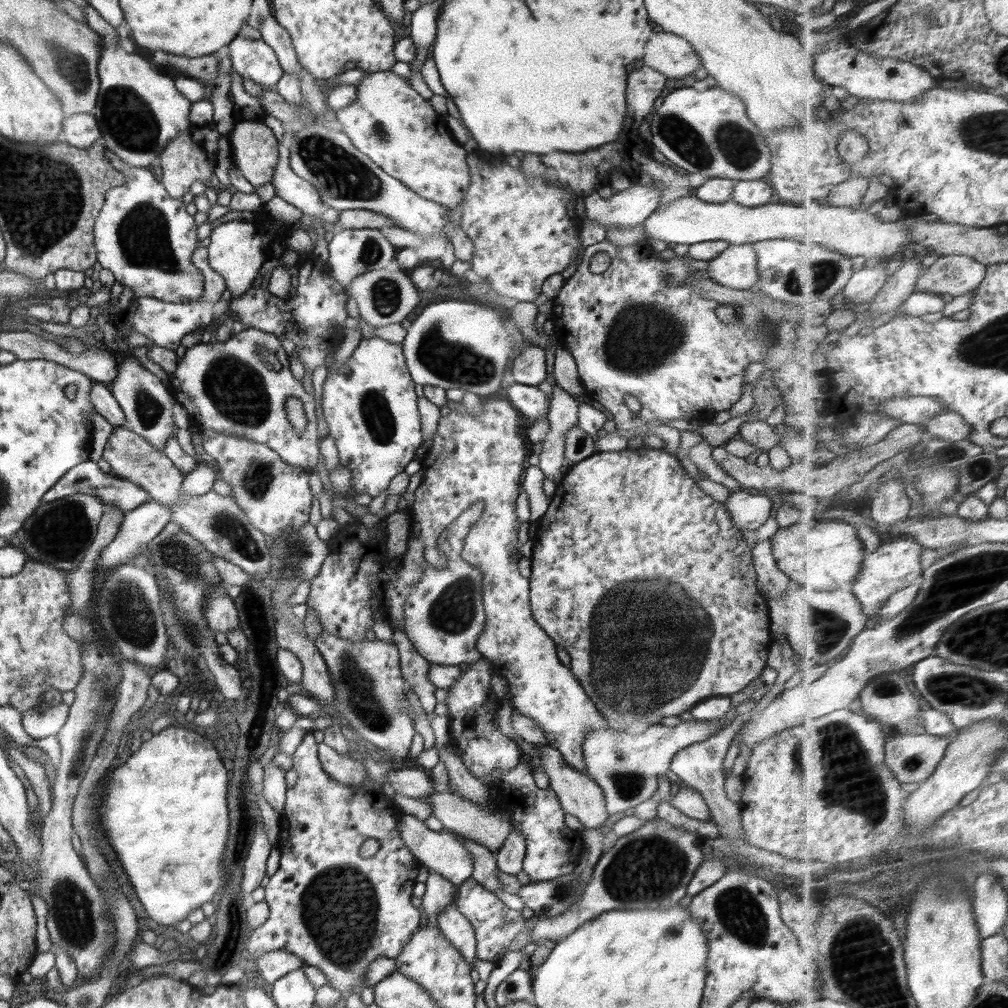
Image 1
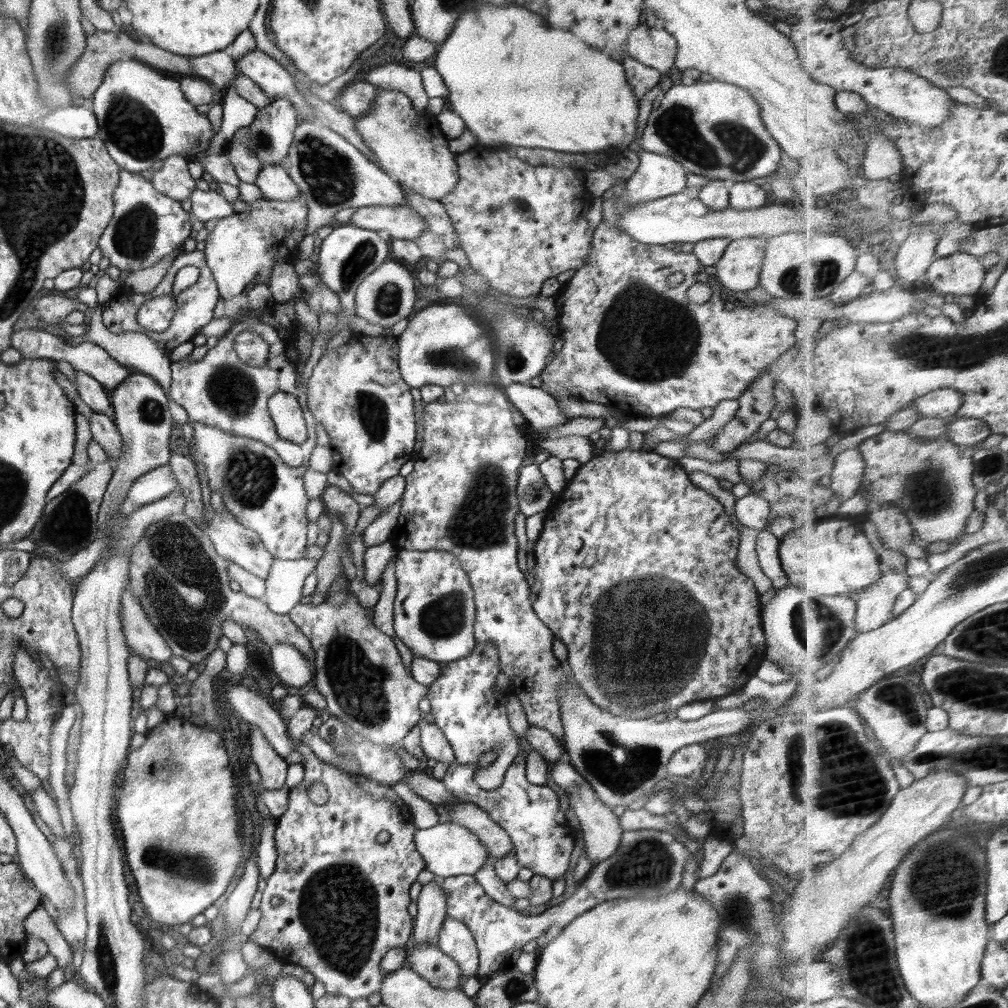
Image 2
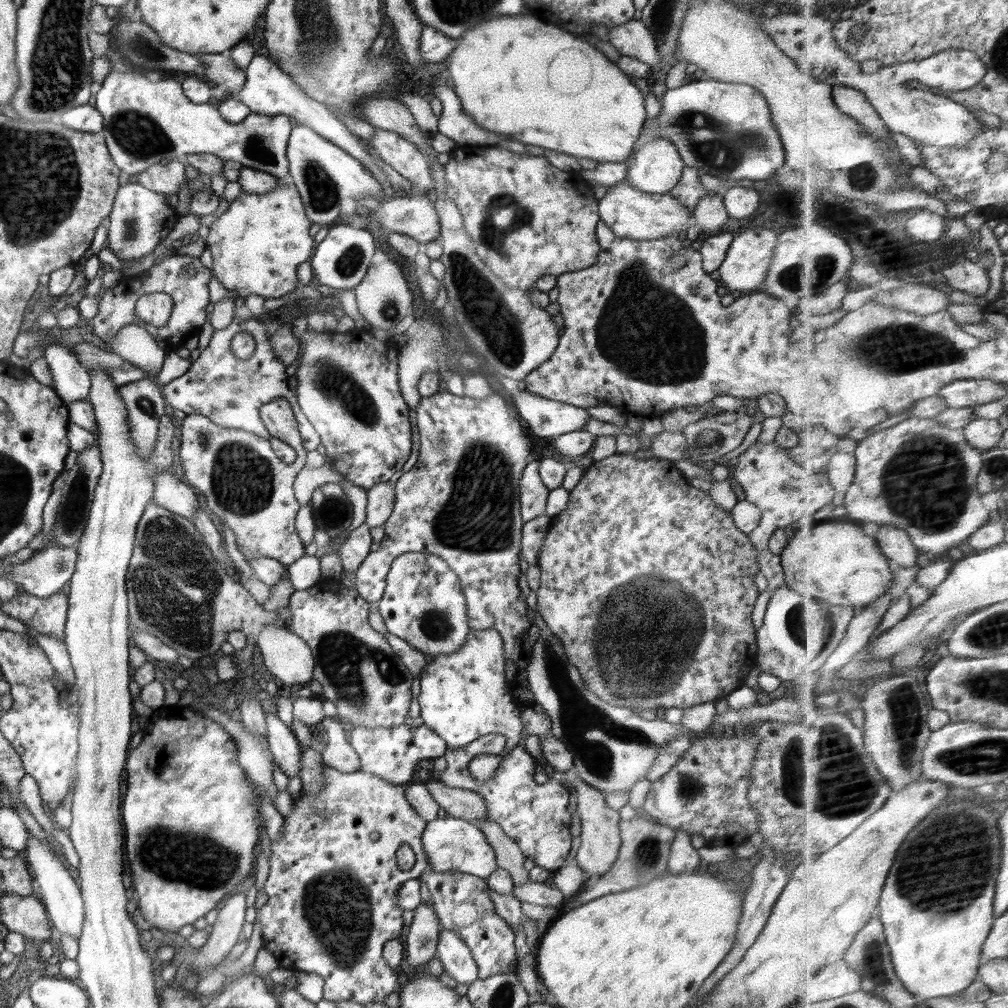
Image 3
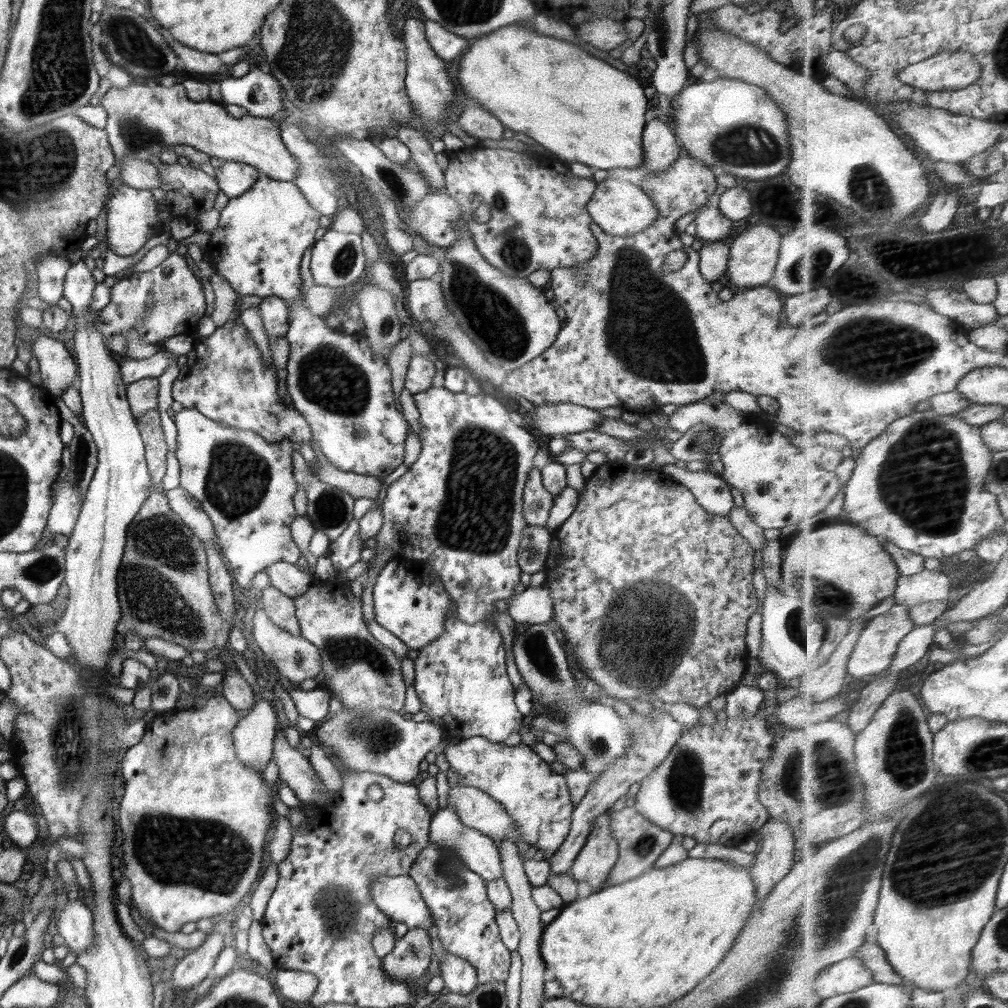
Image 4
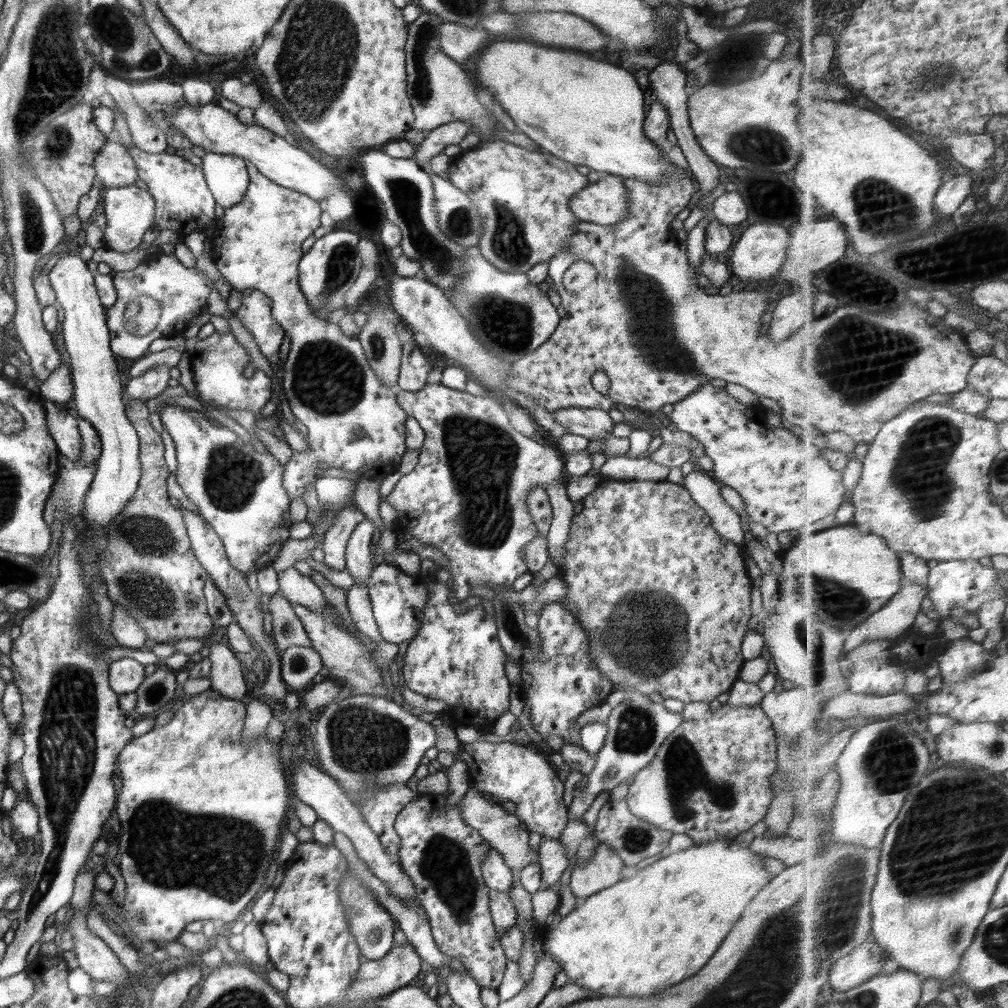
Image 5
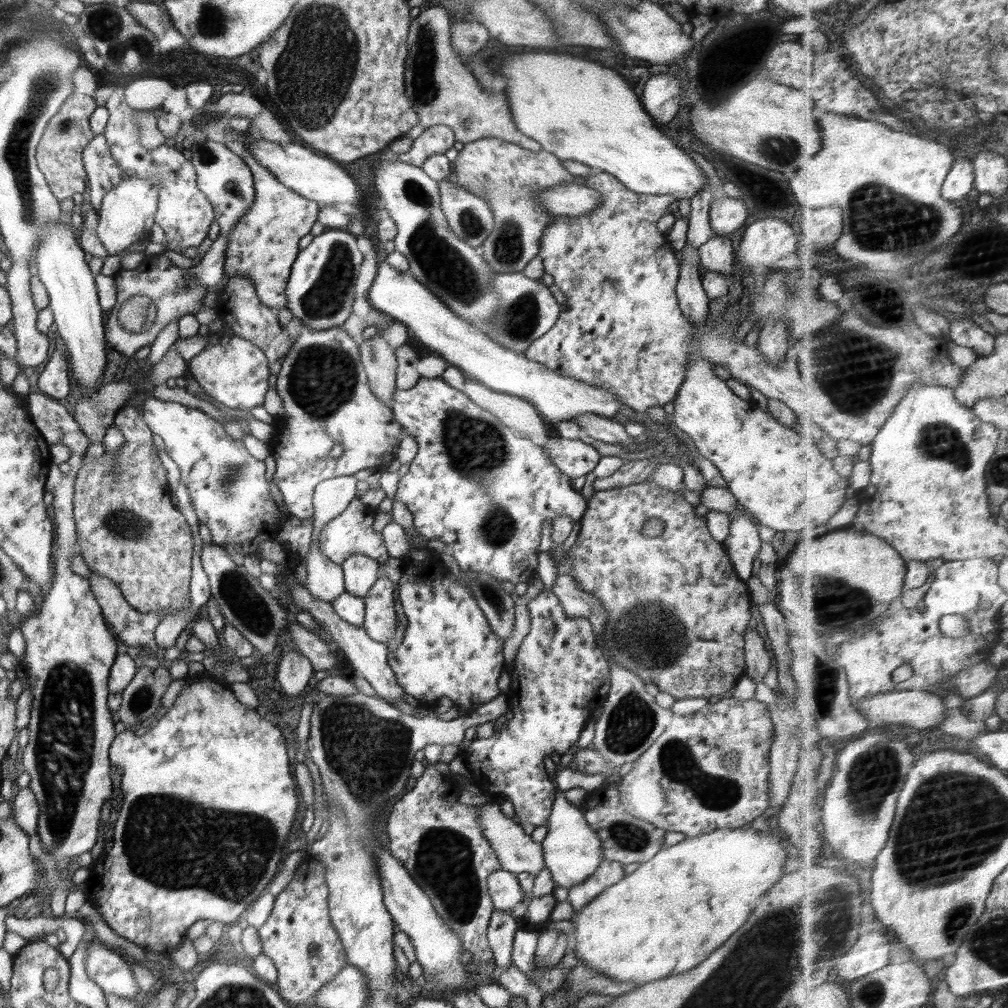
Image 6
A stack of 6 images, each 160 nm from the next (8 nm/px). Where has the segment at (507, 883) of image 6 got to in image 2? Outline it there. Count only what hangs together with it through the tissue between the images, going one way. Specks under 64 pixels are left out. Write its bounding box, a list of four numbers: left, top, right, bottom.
[414,821,493,879]

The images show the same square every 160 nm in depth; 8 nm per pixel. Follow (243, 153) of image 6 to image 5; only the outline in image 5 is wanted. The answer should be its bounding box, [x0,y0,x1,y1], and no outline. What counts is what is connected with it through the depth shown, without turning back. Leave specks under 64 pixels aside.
[211,161,408,500]

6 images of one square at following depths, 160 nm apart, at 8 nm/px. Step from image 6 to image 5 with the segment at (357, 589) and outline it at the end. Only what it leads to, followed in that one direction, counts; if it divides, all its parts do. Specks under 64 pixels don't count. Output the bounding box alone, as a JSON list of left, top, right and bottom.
[345,519,375,584]

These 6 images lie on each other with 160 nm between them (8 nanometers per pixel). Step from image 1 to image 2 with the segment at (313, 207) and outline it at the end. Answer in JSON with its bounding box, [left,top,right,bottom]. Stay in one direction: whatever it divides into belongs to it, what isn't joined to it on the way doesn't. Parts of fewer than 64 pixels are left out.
[255,164,300,202]

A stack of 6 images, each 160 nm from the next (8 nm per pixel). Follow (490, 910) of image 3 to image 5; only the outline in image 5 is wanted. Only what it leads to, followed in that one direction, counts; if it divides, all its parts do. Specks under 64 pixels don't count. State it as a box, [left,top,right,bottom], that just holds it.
[394,796,507,989]

